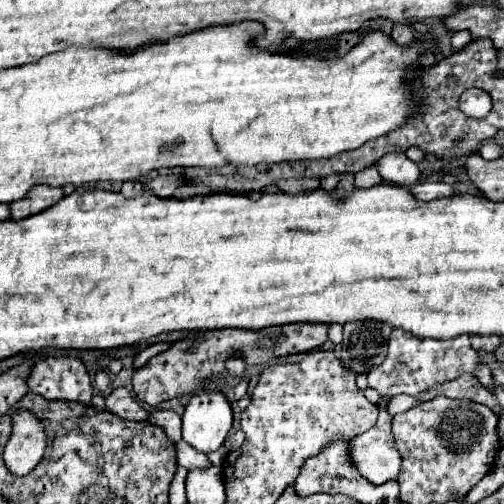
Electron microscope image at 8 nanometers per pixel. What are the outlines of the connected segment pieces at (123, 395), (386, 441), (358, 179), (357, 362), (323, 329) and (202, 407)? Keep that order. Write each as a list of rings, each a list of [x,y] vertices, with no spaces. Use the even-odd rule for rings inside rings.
[[[116,388],[106,396],[106,408],[124,420],[148,420],[148,410],[140,408],[140,404],[132,398],[126,388]]]
[[[380,398],[378,408],[380,416],[374,428],[356,436],[348,444],[348,456],[356,470],[370,484],[384,484],[398,478],[400,472],[400,454],[392,438],[392,416],[386,412],[388,398]]]
[[[374,166],[362,170],[354,176],[354,186],[356,188],[372,188],[372,186],[378,186],[378,184],[382,184],[382,178],[380,178],[380,174]]]
[[[376,320],[348,322],[344,326],[344,342],[340,354],[342,362],[356,374],[378,366],[388,354],[390,332],[392,326]]]
[[[284,324],[262,330],[214,330],[198,334],[192,340],[178,340],[170,346],[170,350],[152,356],[142,368],[136,368],[132,374],[132,386],[136,398],[146,402],[148,406],[158,406],[166,400],[180,398],[184,394],[194,392],[208,376],[216,376],[224,372],[224,364],[230,356],[240,356],[248,364],[266,364],[276,358],[310,352],[322,346],[328,340],[328,324]]]
[[[198,392],[182,416],[182,440],[198,452],[218,450],[232,428],[232,408],[222,392]]]

